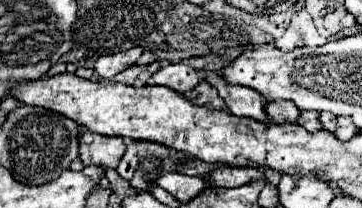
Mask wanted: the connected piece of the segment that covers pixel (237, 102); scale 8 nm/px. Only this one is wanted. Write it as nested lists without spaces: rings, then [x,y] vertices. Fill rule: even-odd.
[[[204,71],[204,73],[206,73],[206,81],[218,89],[220,97],[226,101],[226,107],[232,115],[250,117],[250,119],[268,123],[268,115],[264,113],[264,105],[262,105],[258,91],[250,87],[238,87],[232,83],[224,83],[218,71]]]

